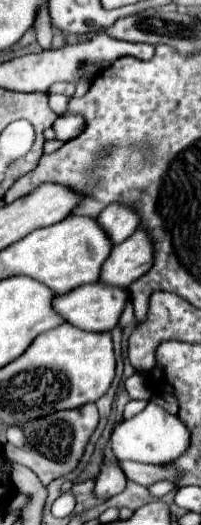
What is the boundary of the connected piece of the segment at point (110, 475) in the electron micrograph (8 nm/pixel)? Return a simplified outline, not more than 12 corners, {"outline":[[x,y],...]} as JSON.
{"outline":[[104,463],[96,477],[94,495],[110,499],[126,487],[116,463]]}

